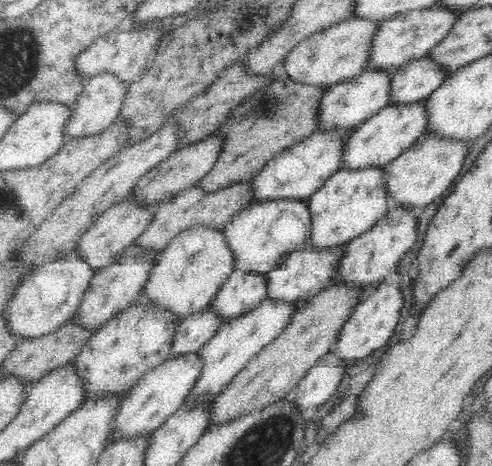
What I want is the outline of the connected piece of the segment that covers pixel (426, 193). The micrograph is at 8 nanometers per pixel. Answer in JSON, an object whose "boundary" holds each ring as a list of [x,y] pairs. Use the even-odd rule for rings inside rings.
{"boundary":[[[425,134],[418,137],[403,153],[385,164],[383,169],[387,197],[404,210],[420,213],[428,204],[440,200],[463,166],[470,144]]]}

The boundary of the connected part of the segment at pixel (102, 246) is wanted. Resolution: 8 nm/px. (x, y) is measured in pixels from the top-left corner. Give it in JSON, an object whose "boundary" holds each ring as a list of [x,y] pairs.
{"boundary":[[[128,198],[122,200],[103,212],[96,222],[93,222],[92,226],[80,235],[75,246],[75,253],[94,271],[118,262],[126,247],[130,247],[133,240],[140,236],[144,230],[147,230],[152,210],[153,208],[142,208],[132,204]]]}

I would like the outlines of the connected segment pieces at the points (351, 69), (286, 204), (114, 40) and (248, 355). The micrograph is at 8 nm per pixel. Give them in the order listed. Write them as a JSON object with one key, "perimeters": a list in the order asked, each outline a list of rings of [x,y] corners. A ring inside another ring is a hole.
{"perimeters":[[[[346,19],[300,41],[280,62],[287,78],[300,85],[328,89],[359,75],[367,69],[367,50],[378,25],[360,19]]],[[[282,200],[244,205],[222,230],[232,255],[233,270],[266,274],[274,270],[284,256],[298,251],[309,235],[307,201]]],[[[136,26],[128,32],[106,33],[76,55],[75,72],[83,80],[98,76],[100,73],[110,73],[120,82],[132,83],[148,70],[154,52],[158,49],[161,35],[162,29],[158,26],[153,28]]],[[[265,298],[251,313],[234,318],[228,324],[220,324],[213,337],[209,338],[197,352],[202,363],[200,374],[196,377],[180,408],[196,409],[204,402],[213,401],[216,395],[220,394],[220,391],[228,386],[228,383],[242,370],[242,367],[246,366],[257,352],[272,342],[276,335],[290,324],[294,305],[294,301],[274,302]]]]}

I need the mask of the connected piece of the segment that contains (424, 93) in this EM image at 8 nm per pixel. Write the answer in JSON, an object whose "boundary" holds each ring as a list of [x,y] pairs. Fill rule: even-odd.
{"boundary":[[[427,57],[402,65],[391,74],[388,89],[388,104],[392,106],[410,106],[423,102],[428,95],[443,84],[448,72],[434,64]]]}

